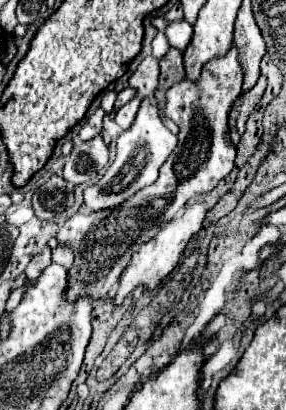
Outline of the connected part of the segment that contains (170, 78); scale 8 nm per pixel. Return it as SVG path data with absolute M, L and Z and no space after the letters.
M169 48L169 52L159 60L159 66L161 66L161 74L159 74L159 86L157 86L157 92L155 92L155 98L159 102L159 118L163 120L163 124L173 130L177 134L177 126L163 116L163 108L165 108L165 92L181 82L185 78L185 66L183 66L183 52L177 50L177 48Z

